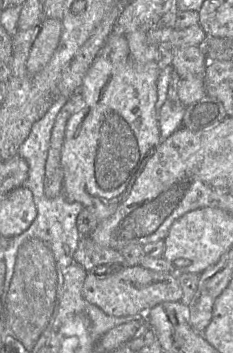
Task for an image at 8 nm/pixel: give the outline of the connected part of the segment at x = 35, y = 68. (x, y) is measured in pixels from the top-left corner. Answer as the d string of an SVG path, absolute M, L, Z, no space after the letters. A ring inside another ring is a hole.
M44 18L42 27L31 47L27 60L27 71L35 74L42 70L51 60L58 45L62 31L61 21L55 18Z

